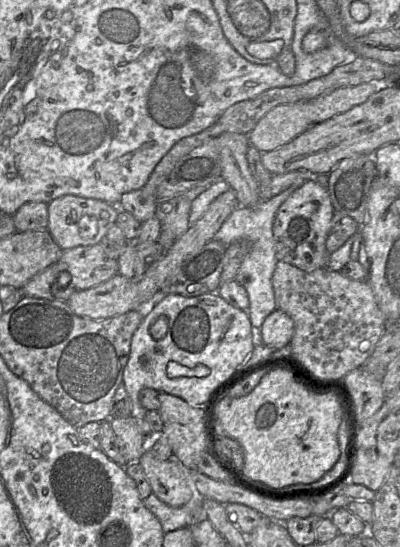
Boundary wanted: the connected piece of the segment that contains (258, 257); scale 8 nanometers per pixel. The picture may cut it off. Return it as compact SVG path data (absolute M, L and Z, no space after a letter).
M295 182L278 195L251 207L237 206L214 237L225 246L229 246L237 240L246 240L250 244L250 250L235 275L234 281L243 286L248 293L249 308L247 313L252 326L257 328L261 328L266 317L277 308L272 284L273 274L279 261L273 235L275 216L282 203L301 185L302 182Z

